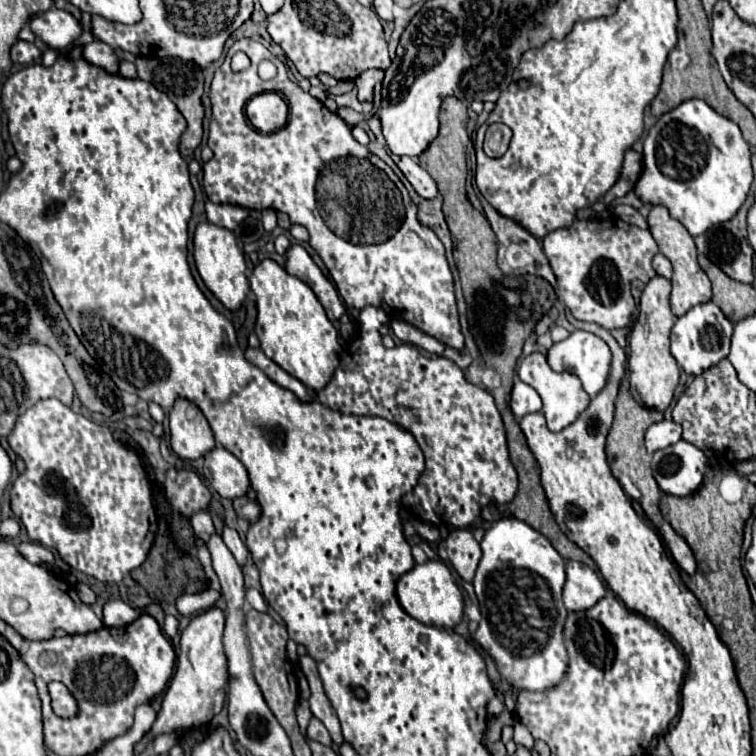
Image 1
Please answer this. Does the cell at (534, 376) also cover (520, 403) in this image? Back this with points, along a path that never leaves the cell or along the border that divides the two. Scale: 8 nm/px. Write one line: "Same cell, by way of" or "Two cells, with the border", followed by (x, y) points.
Two cells, with the border (516, 377), (525, 382), (525, 384), (528, 384), (529, 386), (532, 386), (533, 388), (535, 388), (535, 390), (537, 390), (542, 400), (542, 411)

